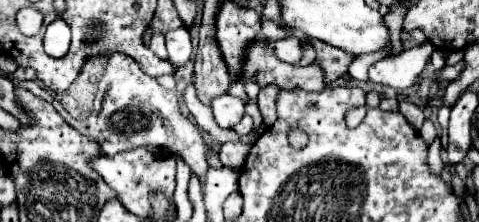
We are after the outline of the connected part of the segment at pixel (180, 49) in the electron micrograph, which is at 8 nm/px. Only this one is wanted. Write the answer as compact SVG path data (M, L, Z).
M176 28L166 32L166 46L170 54L170 62L180 68L190 60L192 54L192 42L190 42L190 32L186 28Z

